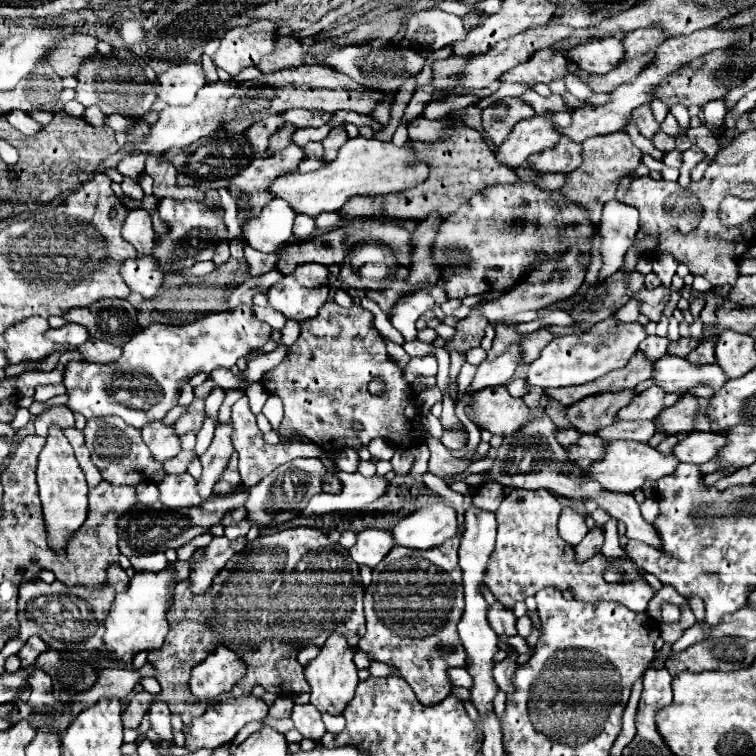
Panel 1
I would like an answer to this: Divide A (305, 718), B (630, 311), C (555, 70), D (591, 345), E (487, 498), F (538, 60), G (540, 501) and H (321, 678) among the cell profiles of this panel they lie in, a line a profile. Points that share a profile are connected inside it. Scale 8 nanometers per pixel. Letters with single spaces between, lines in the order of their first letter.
A
B
C F
D
E
G
H

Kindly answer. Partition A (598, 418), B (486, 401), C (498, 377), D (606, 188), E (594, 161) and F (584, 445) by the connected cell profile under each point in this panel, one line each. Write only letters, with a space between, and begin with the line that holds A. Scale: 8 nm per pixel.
A
B
C
D E
F

